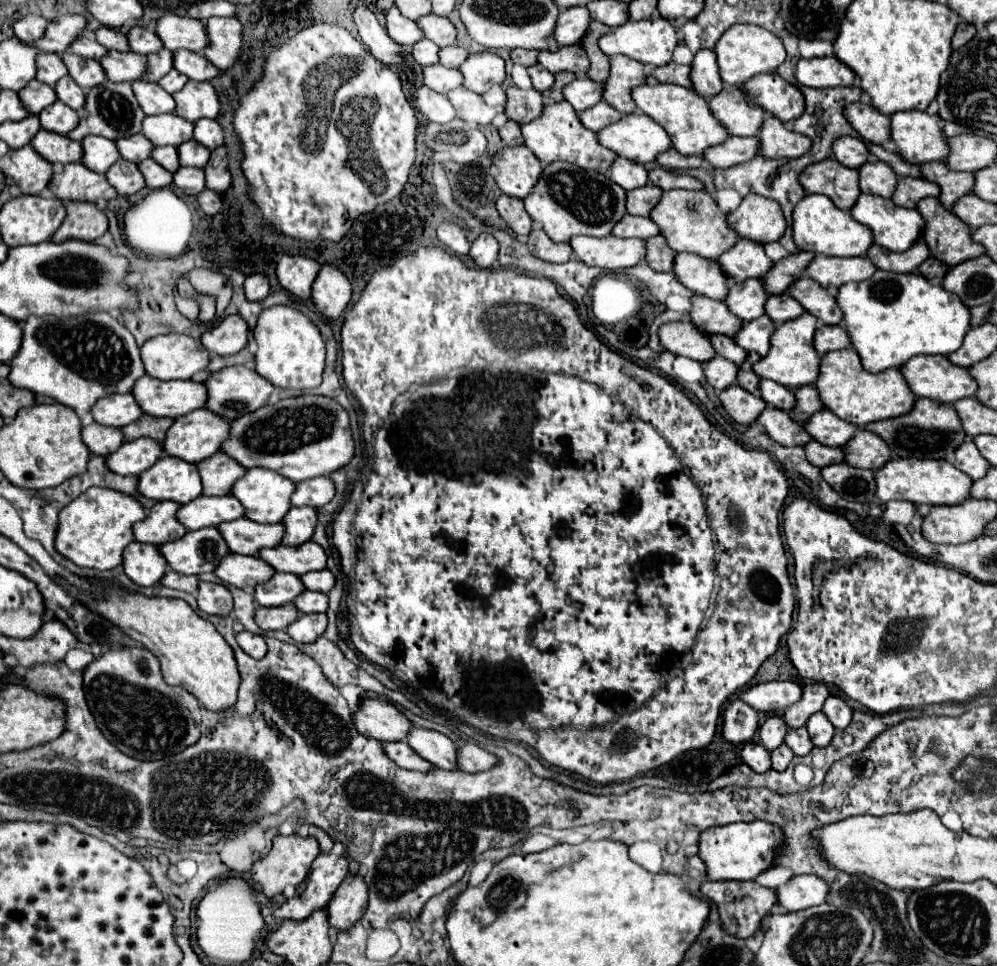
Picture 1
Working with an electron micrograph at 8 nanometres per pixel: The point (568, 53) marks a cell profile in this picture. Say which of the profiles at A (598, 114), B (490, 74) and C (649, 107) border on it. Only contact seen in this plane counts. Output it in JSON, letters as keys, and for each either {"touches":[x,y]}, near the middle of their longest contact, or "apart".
{"A":"apart","B":"apart","C":"apart"}

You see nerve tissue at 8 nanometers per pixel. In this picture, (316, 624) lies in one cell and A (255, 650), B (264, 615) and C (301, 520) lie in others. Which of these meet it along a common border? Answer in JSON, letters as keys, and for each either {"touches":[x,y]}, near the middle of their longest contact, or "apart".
{"A":"apart","B":{"touches":[293,621]},"C":"apart"}

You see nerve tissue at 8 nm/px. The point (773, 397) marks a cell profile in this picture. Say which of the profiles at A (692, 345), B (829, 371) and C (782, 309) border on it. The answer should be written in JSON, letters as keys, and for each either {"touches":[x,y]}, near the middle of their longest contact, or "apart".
{"A":"apart","B":"apart","C":"apart"}

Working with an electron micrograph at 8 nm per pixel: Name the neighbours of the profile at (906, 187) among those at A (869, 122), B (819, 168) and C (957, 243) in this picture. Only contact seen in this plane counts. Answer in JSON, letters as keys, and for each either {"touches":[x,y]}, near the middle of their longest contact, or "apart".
{"A":"apart","B":"apart","C":{"touches":[924,198]}}

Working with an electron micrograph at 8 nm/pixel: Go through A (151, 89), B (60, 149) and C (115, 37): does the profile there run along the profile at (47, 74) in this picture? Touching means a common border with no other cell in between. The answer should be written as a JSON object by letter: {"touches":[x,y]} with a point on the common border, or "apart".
{"A":"apart","B":"apart","C":"apart"}

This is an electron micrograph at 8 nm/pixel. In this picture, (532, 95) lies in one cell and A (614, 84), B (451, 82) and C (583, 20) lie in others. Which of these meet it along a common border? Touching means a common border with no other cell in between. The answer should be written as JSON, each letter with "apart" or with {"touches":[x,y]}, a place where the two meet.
{"A":"apart","B":"apart","C":"apart"}

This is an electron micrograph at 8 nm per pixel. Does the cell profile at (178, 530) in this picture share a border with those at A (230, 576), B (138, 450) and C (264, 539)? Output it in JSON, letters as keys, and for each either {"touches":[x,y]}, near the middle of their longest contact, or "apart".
{"A":"apart","B":"apart","C":"apart"}

